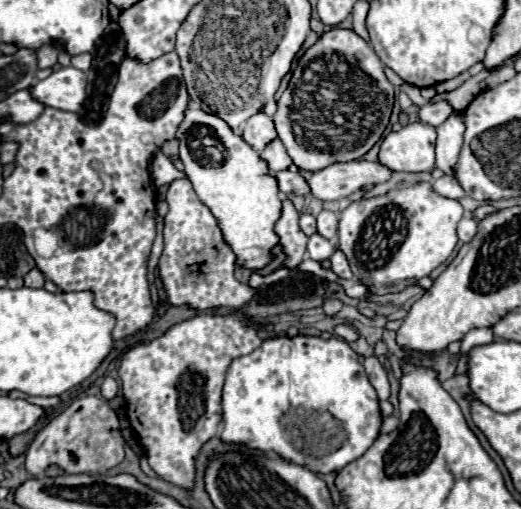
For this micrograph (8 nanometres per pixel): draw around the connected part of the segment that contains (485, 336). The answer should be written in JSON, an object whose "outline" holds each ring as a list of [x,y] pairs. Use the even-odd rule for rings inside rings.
{"outline":[[[489,327],[487,329],[471,329],[461,341],[461,353],[465,355],[469,349],[473,349],[477,345],[491,343],[491,341],[493,341],[493,331]]]}

